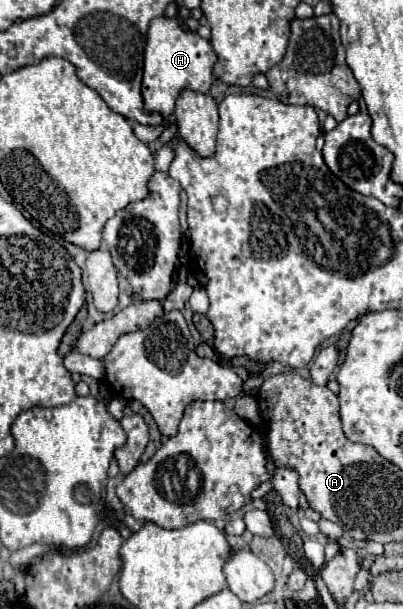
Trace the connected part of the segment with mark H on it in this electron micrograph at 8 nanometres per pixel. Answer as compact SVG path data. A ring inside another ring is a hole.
M157 16L149 22L147 46L145 46L145 64L143 64L143 100L149 112L159 112L165 118L163 126L141 126L135 124L133 132L141 142L155 144L159 134L167 127L169 114L175 108L175 100L183 88L191 88L197 92L209 92L213 82L213 66L217 62L217 54L211 44L201 38L197 32L185 30L177 16Z

